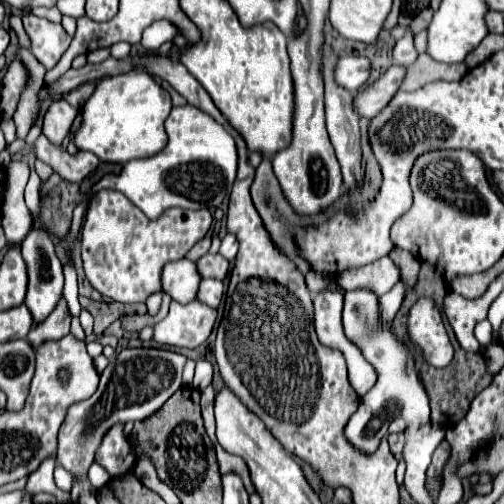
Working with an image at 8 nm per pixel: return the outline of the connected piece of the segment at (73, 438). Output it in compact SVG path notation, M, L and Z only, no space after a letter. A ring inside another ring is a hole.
M123 349L115 361L111 361L101 373L99 389L87 399L67 409L65 421L59 431L57 461L69 471L79 473L81 483L87 477L87 469L95 459L95 451L101 445L103 435L115 423L143 421L153 415L161 405L181 387L181 371L185 357L163 349Z

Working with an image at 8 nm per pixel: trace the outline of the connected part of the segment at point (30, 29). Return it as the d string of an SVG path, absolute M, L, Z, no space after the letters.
M25 13L21 19L23 29L31 39L31 53L47 69L53 69L59 57L67 51L71 35L67 35L67 31L59 23L35 17L31 13Z

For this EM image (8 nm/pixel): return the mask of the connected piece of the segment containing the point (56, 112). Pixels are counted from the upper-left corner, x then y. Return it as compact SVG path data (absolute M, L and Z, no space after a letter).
M55 101L45 113L43 119L43 135L53 145L63 145L65 137L69 135L69 129L73 125L73 119L77 117L77 109L73 109L67 101Z

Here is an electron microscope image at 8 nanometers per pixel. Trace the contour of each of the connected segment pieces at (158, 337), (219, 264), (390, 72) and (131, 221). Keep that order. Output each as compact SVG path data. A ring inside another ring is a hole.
M171 301L169 305L169 313L163 321L159 321L153 329L153 341L161 343L161 345L173 345L173 347L187 347L187 349L193 349L193 347L199 347L213 331L213 325L215 325L215 317L217 317L217 311L207 307L205 303L201 301L193 301L193 303L175 303Z
M207 253L201 259L197 259L197 271L201 277L213 277L213 279L223 281L227 277L229 263L221 255L209 255Z
M391 65L375 83L359 91L353 99L353 107L359 111L359 115L367 119L375 117L381 111L381 107L385 107L395 95L395 91L401 85L403 75L405 75L405 67Z
M103 189L99 191L87 209L83 229L81 229L81 257L85 275L91 281L91 285L105 297L111 297L119 303L145 303L145 299L151 293L161 291L161 267L167 261L177 261L185 257L185 251L189 251L211 227L213 217L207 209L199 211L181 211L179 207L163 211L163 215L155 221L149 221L129 199L117 191Z

